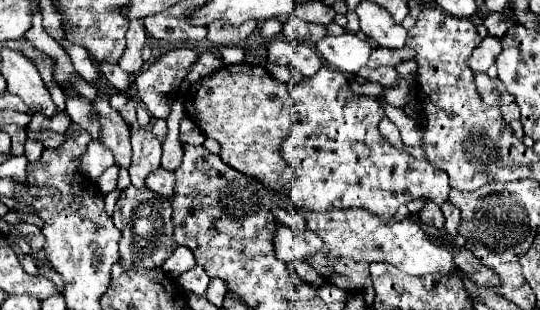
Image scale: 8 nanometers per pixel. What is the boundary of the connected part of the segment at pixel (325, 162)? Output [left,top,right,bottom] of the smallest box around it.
[281,68,449,218]

